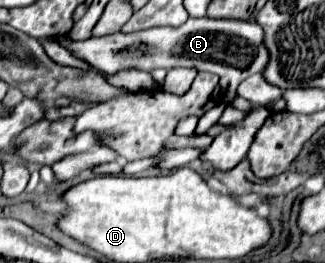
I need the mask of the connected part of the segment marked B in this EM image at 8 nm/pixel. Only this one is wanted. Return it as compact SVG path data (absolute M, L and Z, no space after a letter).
M209 16L189 18L179 28L163 26L163 28L149 28L149 30L139 30L139 32L131 32L131 34L117 32L117 34L99 36L99 38L93 36L89 40L81 40L81 42L75 42L75 40L69 40L69 38L61 36L61 38L57 38L57 42L61 46L65 46L75 58L85 60L87 64L91 64L91 68L99 70L101 74L115 74L115 72L125 70L125 68L139 68L139 70L151 72L155 68L171 70L171 68L179 68L179 66L185 66L185 68L193 68L195 66L199 72L213 72L213 74L219 76L221 96L223 96L223 100L227 104L235 98L237 86L245 78L253 76L257 72L263 72L265 64L269 62L269 52L267 52L265 42L263 42L263 28L259 24L249 22L249 20L217 20L217 18L209 18Z

